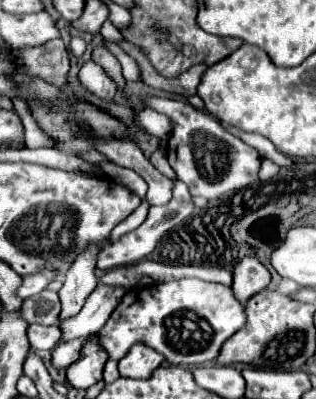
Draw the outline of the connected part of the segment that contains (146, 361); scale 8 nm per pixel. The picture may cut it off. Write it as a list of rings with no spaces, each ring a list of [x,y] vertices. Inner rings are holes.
[[[139,343],[133,345],[131,351],[119,361],[119,373],[127,379],[147,379],[163,361],[163,355]]]

